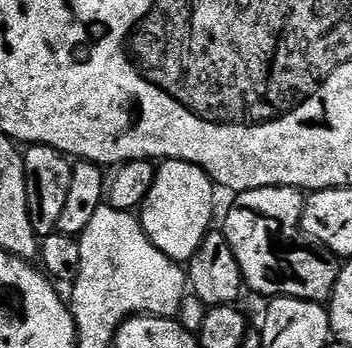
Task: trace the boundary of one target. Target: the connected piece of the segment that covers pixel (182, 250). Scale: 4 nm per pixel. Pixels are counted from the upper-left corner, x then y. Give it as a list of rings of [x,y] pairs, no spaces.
[[[162,160],[156,165],[155,182],[142,202],[139,219],[147,238],[167,258],[188,262],[199,250],[203,238],[214,227],[213,191],[215,185],[199,166],[182,160]]]

